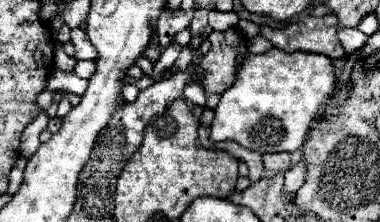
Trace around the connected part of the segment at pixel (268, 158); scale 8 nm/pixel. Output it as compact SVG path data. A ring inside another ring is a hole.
M266 154L264 156L264 168L268 174L286 172L290 168L290 154Z

